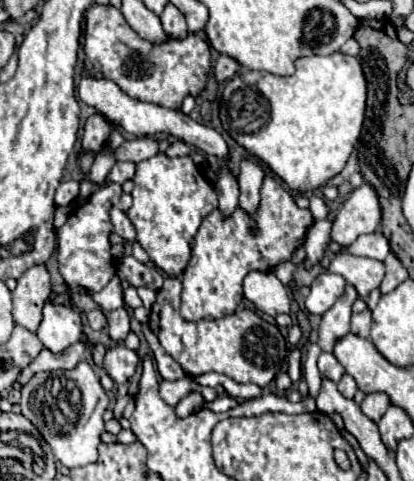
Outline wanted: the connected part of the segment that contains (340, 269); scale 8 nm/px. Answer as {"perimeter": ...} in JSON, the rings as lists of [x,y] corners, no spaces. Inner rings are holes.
{"perimeter":[[[335,253],[327,271],[337,273],[347,283],[351,283],[361,299],[365,299],[375,287],[379,287],[385,277],[385,265],[381,261],[355,257],[351,253]]]}

